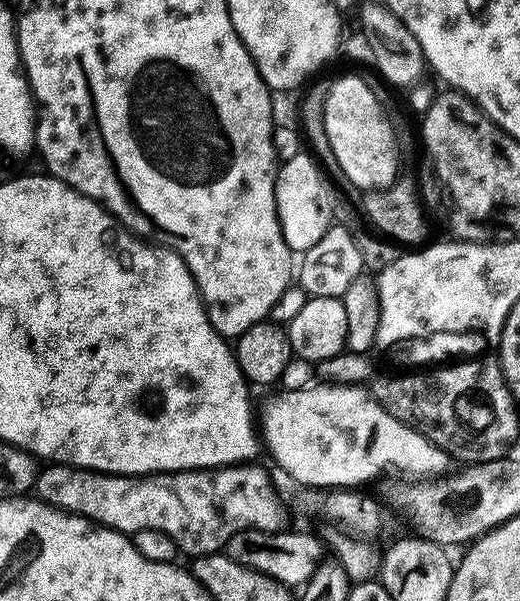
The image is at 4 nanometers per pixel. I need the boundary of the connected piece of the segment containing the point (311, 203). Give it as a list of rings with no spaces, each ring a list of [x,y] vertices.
[[[307,153],[286,160],[278,168],[275,176],[275,204],[281,233],[292,252],[302,253],[317,245],[317,241],[321,241],[321,237],[325,237],[333,225],[334,219],[331,218],[335,215],[335,199],[331,196],[331,187]]]

